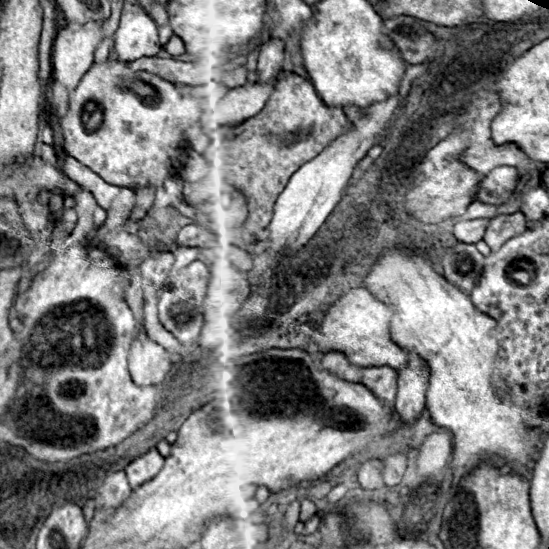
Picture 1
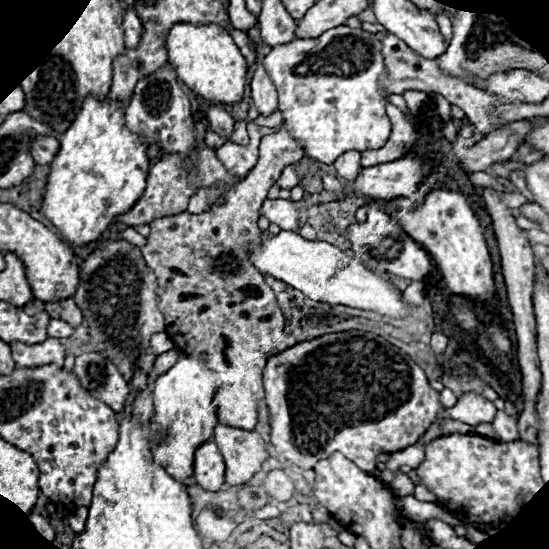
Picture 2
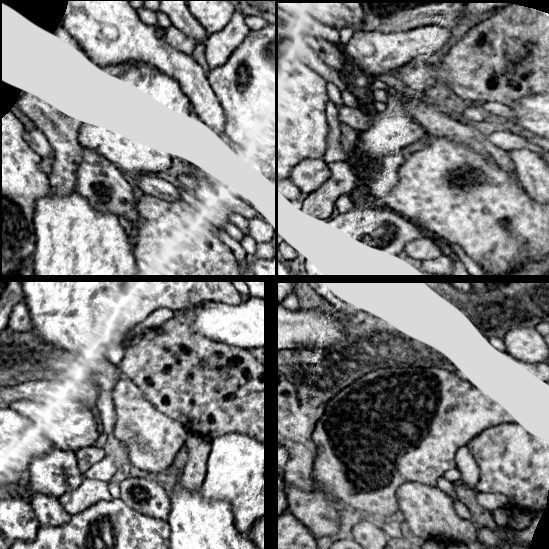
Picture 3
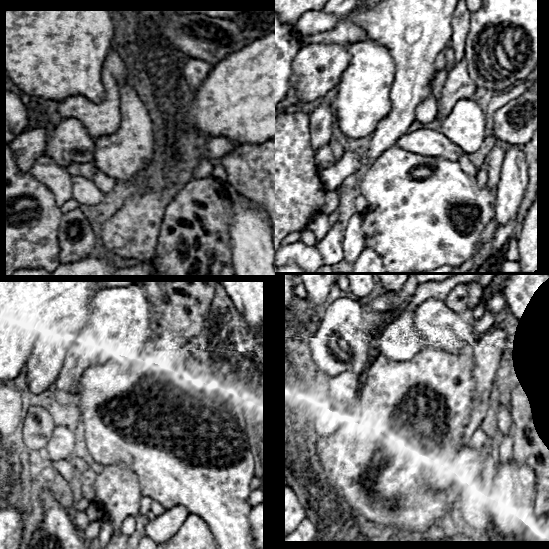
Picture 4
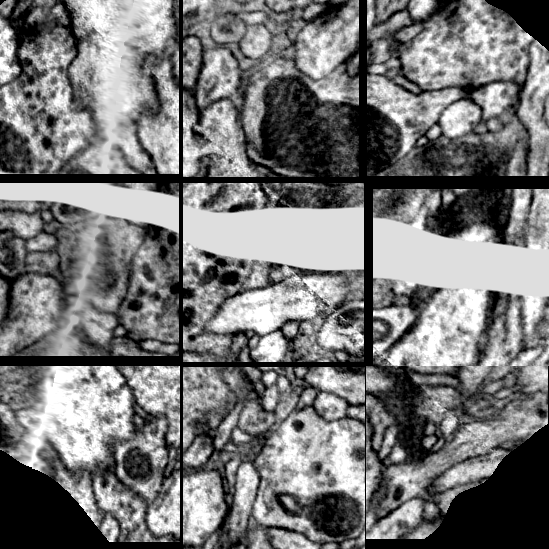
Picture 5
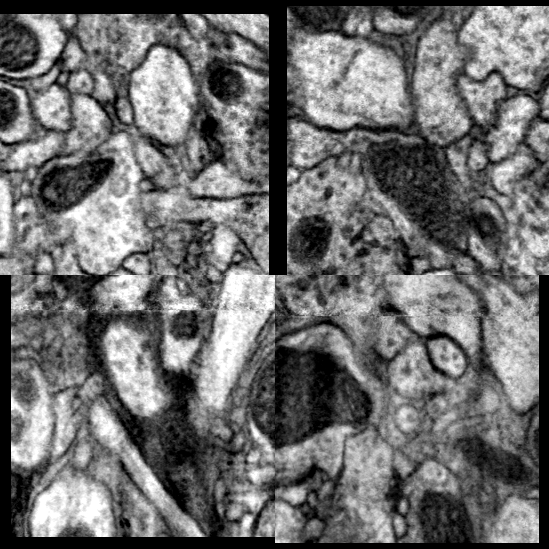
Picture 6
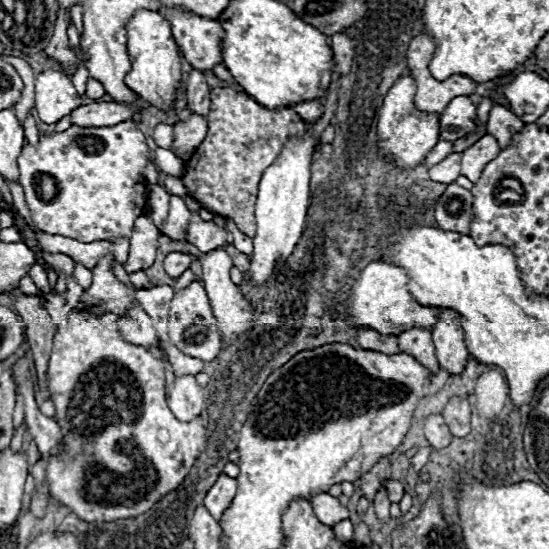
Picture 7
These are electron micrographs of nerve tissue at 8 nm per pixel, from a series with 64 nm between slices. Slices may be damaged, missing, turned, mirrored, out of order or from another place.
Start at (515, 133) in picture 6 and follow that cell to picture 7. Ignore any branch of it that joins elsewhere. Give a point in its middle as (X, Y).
(459, 119)

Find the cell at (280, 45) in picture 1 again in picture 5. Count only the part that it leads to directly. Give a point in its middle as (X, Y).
(199, 450)

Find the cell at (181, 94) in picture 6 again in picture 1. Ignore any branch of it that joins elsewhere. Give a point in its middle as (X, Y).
(242, 2)

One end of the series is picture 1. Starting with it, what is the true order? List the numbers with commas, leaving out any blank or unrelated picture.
1, 7, 4, 3, 5, 2, 6

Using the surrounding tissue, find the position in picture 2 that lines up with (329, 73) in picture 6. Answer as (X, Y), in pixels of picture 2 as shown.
(96, 161)

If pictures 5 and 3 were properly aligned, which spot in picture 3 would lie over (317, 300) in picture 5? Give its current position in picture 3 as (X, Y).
(327, 320)

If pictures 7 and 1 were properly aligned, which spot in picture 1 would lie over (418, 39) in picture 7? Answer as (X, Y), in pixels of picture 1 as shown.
(492, 98)

